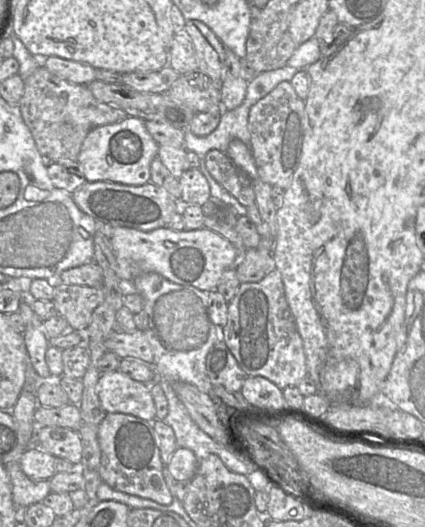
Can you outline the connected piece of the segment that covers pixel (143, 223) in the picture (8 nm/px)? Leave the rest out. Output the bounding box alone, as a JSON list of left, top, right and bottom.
[72,181,181,232]

